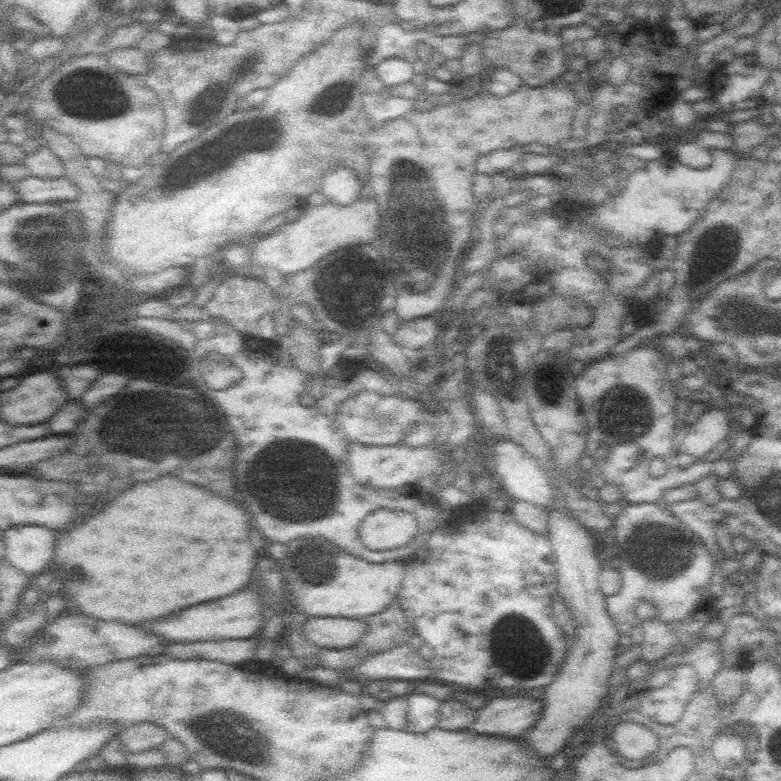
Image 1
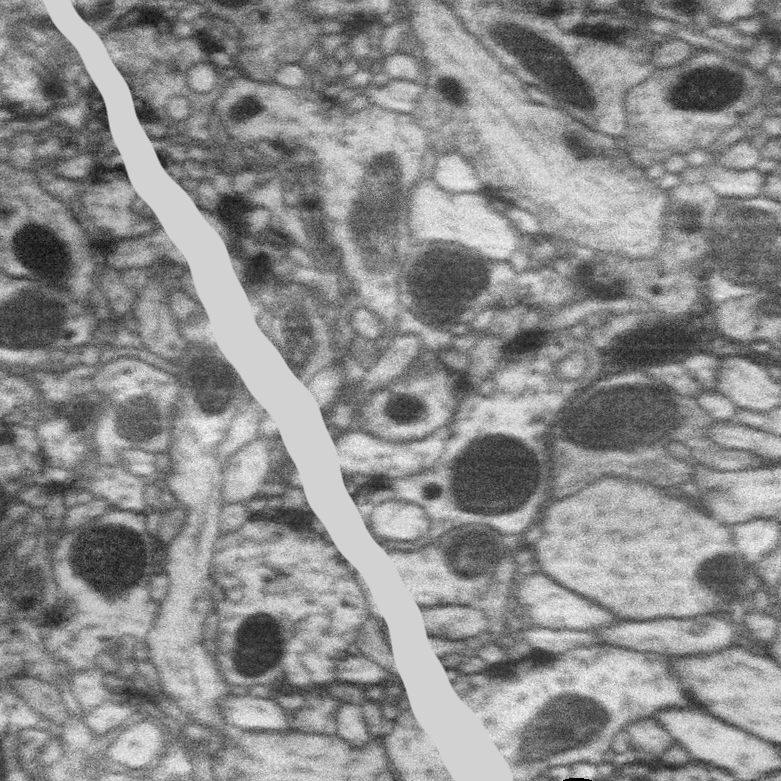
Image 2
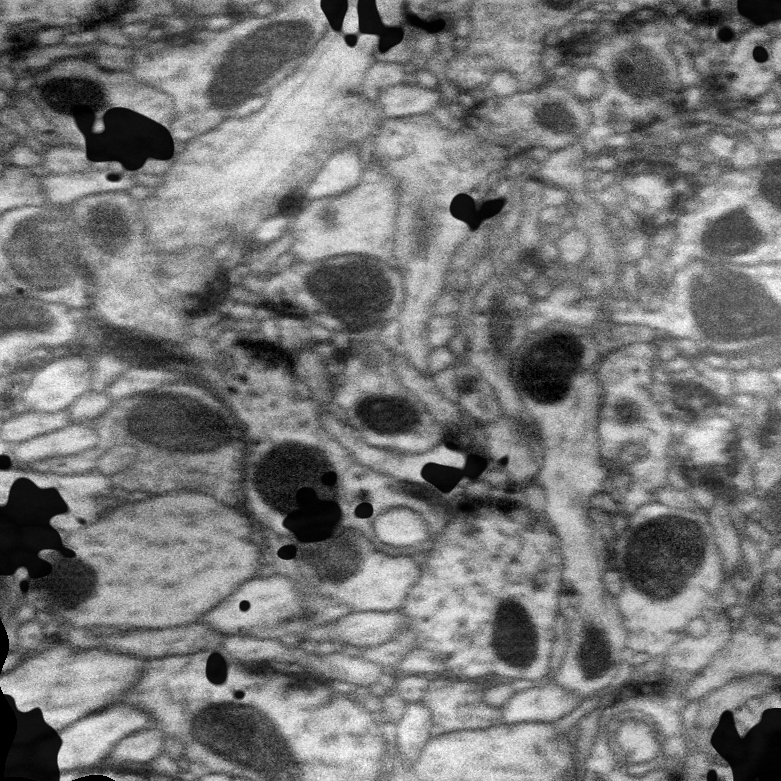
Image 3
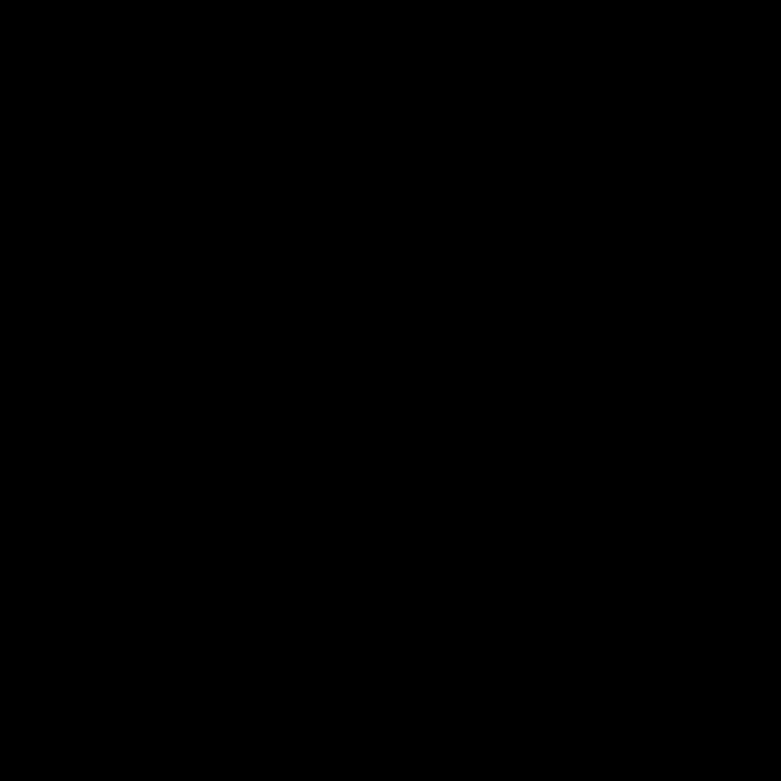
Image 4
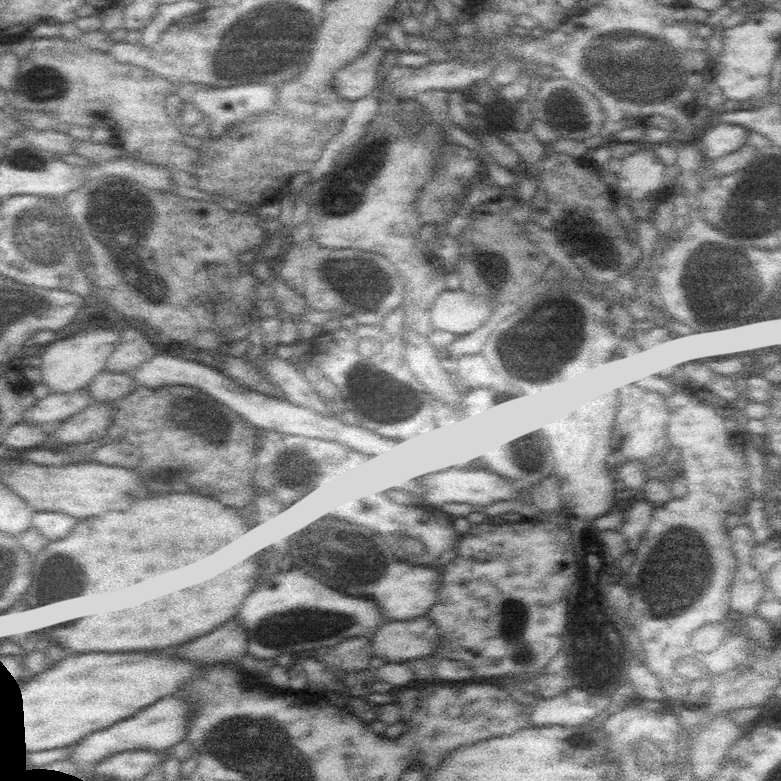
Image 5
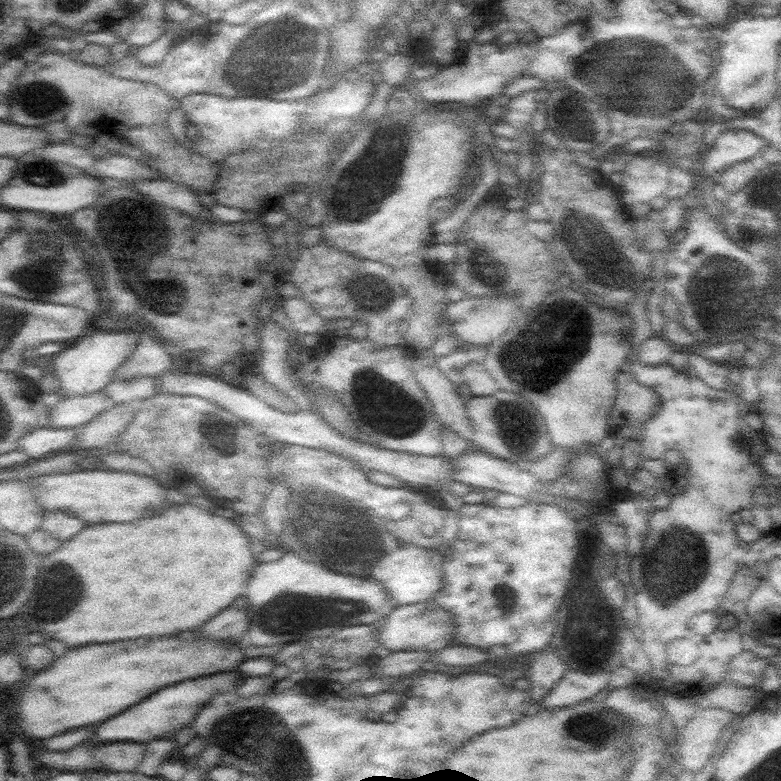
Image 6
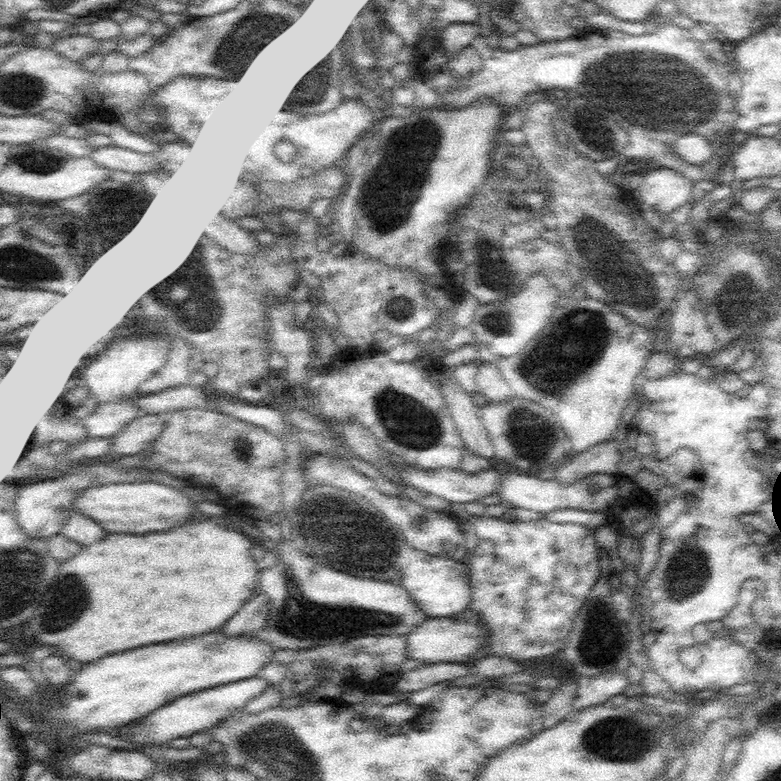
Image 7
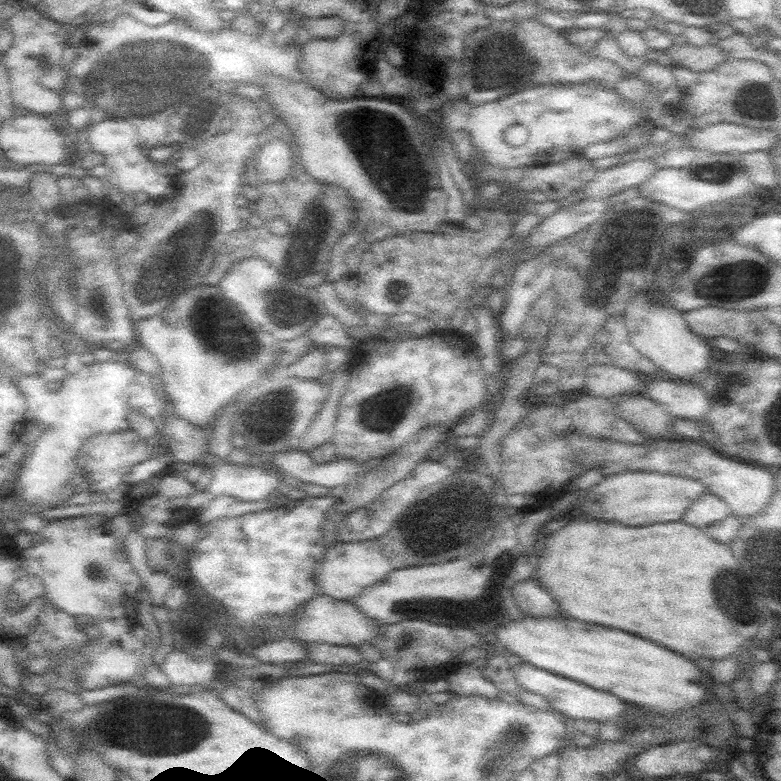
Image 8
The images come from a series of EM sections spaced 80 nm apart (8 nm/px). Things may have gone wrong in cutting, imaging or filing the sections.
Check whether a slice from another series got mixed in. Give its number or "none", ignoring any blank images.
none

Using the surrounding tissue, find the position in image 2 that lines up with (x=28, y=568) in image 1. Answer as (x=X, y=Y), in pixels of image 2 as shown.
(x=763, y=562)

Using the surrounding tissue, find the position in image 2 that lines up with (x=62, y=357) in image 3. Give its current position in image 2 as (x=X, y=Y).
(x=731, y=350)

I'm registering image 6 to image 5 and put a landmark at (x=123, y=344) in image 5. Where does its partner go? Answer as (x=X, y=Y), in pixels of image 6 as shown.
(x=127, y=355)

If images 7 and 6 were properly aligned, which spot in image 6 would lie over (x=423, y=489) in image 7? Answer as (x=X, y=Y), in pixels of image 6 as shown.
(x=406, y=476)

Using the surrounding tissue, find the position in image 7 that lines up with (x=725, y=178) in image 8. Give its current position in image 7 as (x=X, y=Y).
(x=40, y=167)

